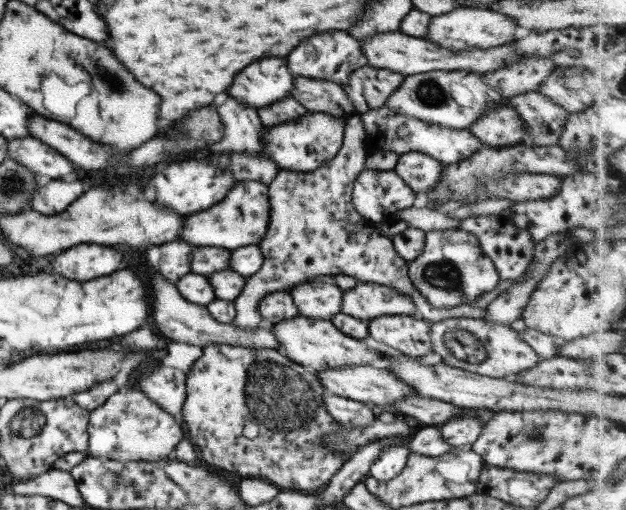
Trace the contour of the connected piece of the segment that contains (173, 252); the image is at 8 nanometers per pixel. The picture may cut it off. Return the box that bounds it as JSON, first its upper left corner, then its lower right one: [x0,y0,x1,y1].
[159,241,196,284]

